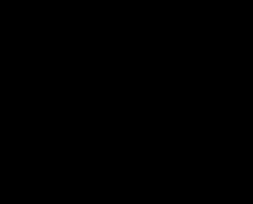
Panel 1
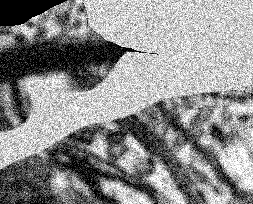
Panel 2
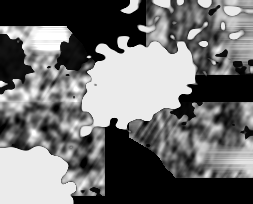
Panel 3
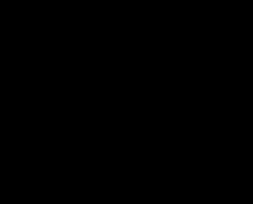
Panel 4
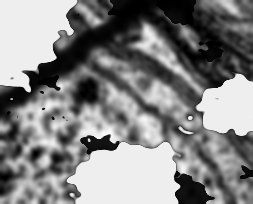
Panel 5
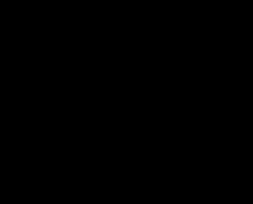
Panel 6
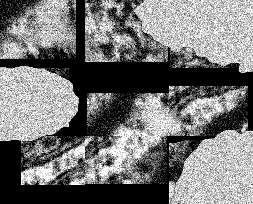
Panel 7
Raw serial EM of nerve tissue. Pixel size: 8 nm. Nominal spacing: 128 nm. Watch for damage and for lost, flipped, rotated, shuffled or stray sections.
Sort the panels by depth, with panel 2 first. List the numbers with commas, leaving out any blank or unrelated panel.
2, 7, 5, 3

